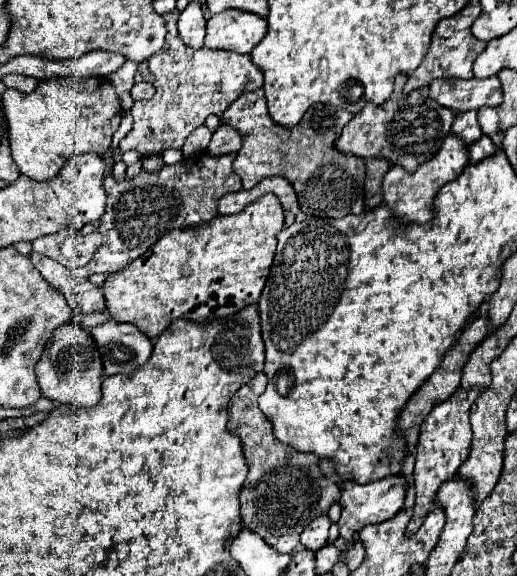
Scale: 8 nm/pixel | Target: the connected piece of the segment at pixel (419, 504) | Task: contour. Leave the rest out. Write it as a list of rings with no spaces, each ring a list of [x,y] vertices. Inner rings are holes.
[[[458,389],[446,403],[438,405],[438,415],[436,415],[436,407],[428,413],[428,417],[422,423],[422,431],[420,431],[420,439],[416,445],[416,467],[414,467],[414,483],[416,483],[416,505],[414,505],[414,517],[408,523],[408,535],[416,533],[422,523],[426,513],[430,511],[434,497],[438,493],[438,487],[458,471],[458,467],[468,459],[468,451],[470,451],[470,439],[472,439],[472,429],[470,429],[470,421],[468,421],[468,411],[472,407],[472,403],[476,401],[476,397],[482,393],[484,389]]]

